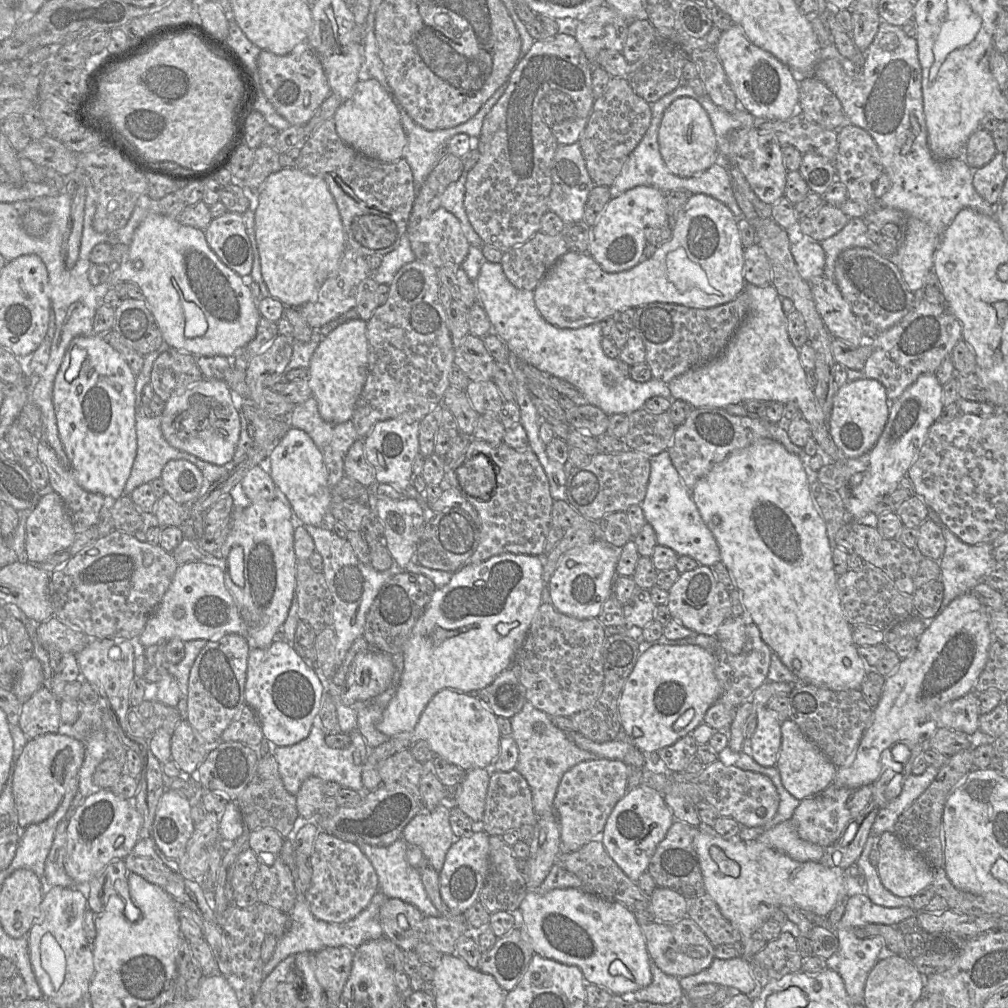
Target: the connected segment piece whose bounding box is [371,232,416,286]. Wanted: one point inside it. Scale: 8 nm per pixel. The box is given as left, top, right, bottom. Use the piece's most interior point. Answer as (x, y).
(403, 254)

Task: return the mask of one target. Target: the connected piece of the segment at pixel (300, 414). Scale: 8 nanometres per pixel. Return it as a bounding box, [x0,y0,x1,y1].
[290,397,357,454]

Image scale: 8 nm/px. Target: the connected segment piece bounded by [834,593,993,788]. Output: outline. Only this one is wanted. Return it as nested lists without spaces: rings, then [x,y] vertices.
[[[971,593],[954,599],[918,638],[915,651],[886,676],[882,695],[858,748],[847,765],[837,767],[834,784],[849,788],[874,784],[883,767],[883,753],[902,740],[927,740],[938,728],[940,710],[947,703],[974,691],[993,640],[988,611]]]

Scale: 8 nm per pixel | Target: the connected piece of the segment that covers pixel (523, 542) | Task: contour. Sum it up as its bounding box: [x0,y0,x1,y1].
[445,439,554,565]

